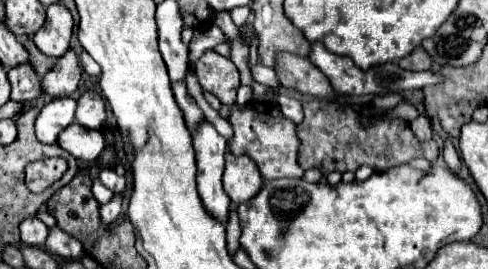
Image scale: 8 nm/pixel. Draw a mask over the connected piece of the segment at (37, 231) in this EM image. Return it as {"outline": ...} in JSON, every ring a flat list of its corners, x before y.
{"outline":[[26,218,20,224,20,234,22,234,24,244,42,246,48,238,48,226,44,222,40,222,38,218]]}

